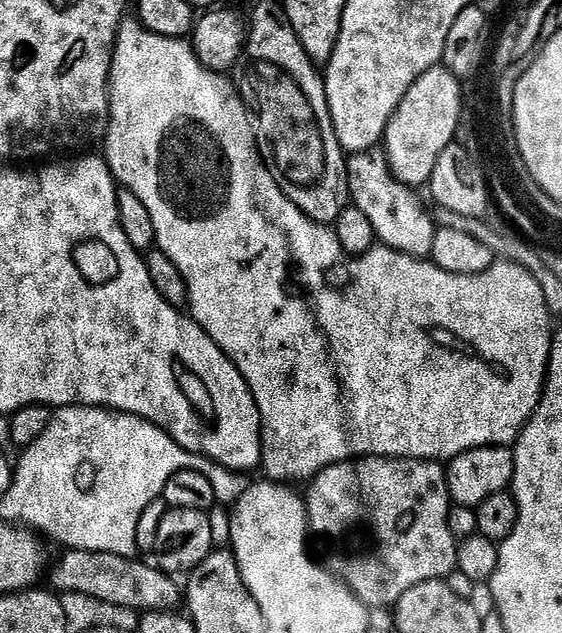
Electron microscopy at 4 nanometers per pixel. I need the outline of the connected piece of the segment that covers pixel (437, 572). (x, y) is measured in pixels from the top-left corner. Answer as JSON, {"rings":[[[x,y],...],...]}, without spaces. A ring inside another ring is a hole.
{"rings":[[[376,457],[351,459],[347,463],[336,463],[323,469],[311,480],[308,487],[309,495],[304,496],[305,512],[309,515],[309,530],[314,536],[321,531],[331,531],[337,535],[367,515],[371,515],[375,523],[377,537],[379,537],[375,553],[361,559],[353,559],[353,561],[333,559],[331,563],[333,574],[350,591],[359,591],[357,599],[366,607],[392,608],[409,589],[409,585],[423,585],[424,582],[432,579],[444,580],[455,570],[459,541],[449,528],[451,506],[449,477],[446,468],[440,462],[431,459],[379,459]],[[405,521],[407,523],[413,521],[409,529],[405,529]]]}

